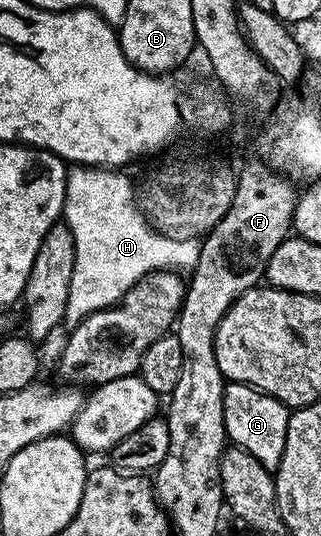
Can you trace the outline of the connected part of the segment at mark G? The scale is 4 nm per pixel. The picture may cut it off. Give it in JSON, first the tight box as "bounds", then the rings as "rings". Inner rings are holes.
{"bounds":[223,381,290,471],"rings":[[[239,381],[224,384],[223,422],[227,440],[231,445],[240,445],[245,451],[249,451],[249,455],[253,455],[253,459],[258,459],[266,469],[274,471],[281,463],[290,418],[288,406],[268,393],[254,389],[252,385],[243,385]]]}

